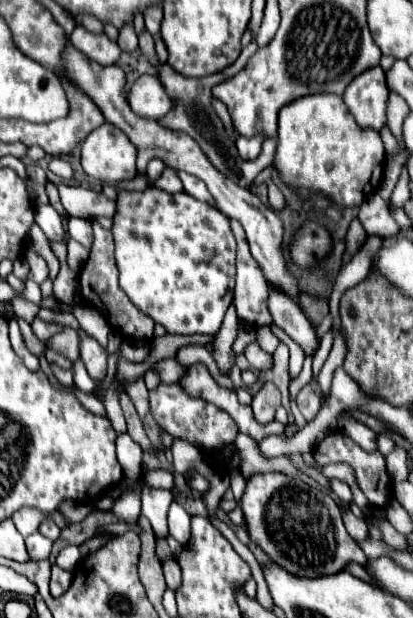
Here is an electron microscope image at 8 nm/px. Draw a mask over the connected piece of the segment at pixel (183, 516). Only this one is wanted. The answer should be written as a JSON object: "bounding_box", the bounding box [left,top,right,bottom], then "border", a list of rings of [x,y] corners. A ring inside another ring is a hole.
{"bounding_box":[169,501,191,545],"border":[[[173,501],[169,509],[169,535],[173,535],[181,545],[187,545],[189,531],[191,531],[191,515],[179,503]]]}

